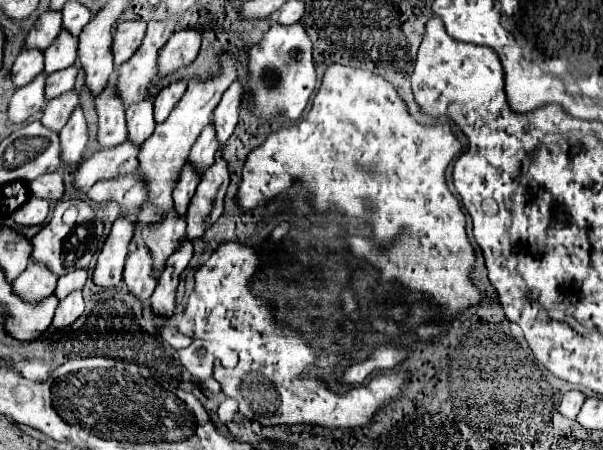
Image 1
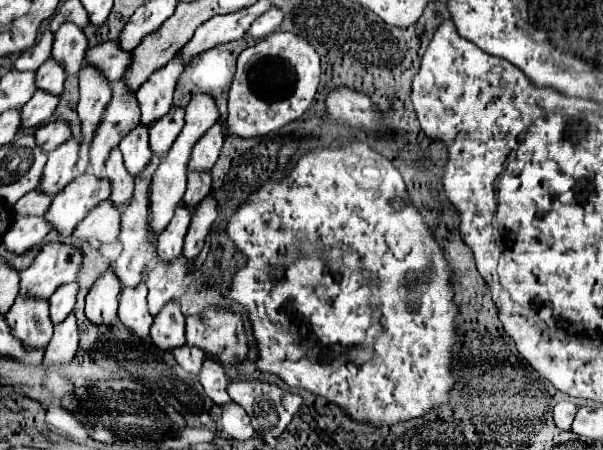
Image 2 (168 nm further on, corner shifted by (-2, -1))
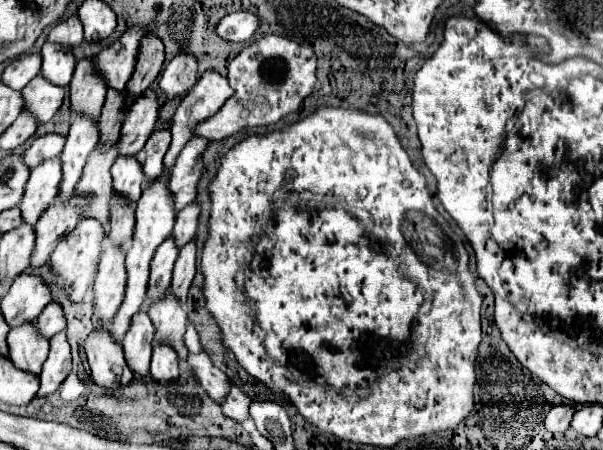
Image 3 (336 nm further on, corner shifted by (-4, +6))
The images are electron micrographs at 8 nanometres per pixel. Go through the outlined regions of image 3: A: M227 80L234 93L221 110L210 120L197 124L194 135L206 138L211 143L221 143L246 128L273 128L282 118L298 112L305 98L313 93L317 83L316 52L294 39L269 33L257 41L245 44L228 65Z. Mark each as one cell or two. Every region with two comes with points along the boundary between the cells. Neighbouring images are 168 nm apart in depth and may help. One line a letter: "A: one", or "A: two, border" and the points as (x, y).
A: one

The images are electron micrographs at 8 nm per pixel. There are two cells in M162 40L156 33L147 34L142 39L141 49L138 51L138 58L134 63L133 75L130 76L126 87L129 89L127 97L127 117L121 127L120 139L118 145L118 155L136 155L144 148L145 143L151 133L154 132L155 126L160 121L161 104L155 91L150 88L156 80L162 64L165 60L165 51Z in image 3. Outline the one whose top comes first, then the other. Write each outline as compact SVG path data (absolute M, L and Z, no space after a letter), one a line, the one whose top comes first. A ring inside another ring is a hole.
M156 33L147 34L142 39L138 58L134 63L133 75L130 76L126 87L129 89L126 105L132 105L139 97L144 95L151 84L156 80L165 60L165 51L162 40Z
M152 88L127 106L127 117L121 127L118 155L136 155L160 121L161 104Z

